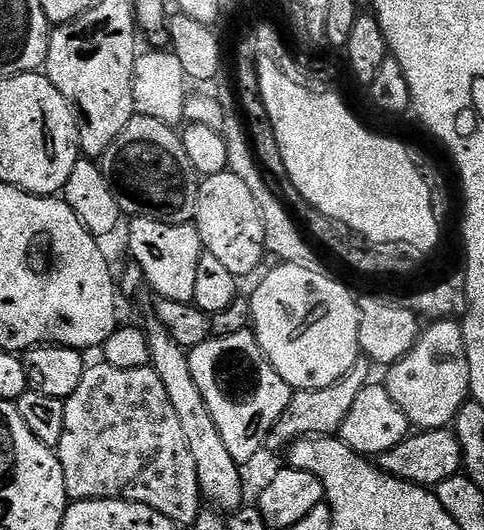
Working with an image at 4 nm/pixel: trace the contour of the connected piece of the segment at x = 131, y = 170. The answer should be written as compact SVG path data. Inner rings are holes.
M134 114L100 166L114 187L115 202L119 202L126 217L146 216L168 224L194 223L201 180L174 125Z

